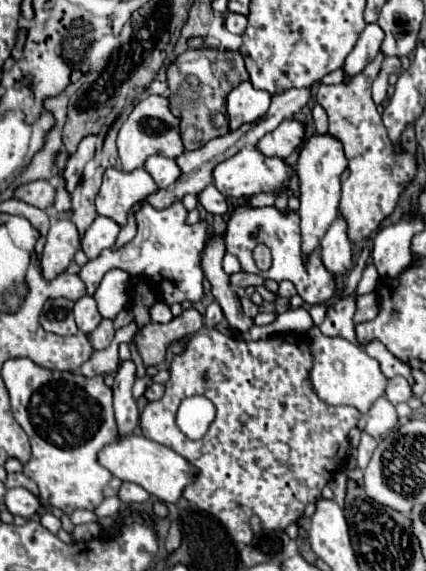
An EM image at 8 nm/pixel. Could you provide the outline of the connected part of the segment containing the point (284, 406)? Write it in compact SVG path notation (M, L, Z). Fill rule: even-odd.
M202 329L170 363L170 379L166 383L164 397L148 403L142 411L142 435L174 449L178 455L200 469L198 479L192 483L192 487L186 487L184 497L196 503L202 511L220 519L230 537L238 543L252 541L252 515L262 519L264 529L286 529L290 523L296 523L302 517L306 505L320 497L322 487L348 459L348 433L352 427L356 427L360 411L354 407L332 407L320 401L310 383L310 369L312 351L308 349L306 333L288 335L288 339L268 337L258 341L244 341L226 337L216 329ZM200 393L214 403L216 419L202 439L190 441L182 431L178 431L174 419L180 401Z

